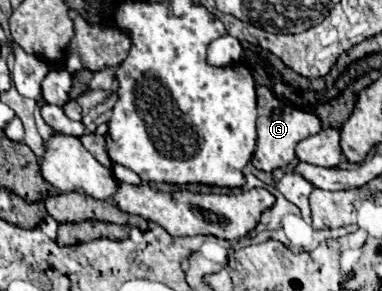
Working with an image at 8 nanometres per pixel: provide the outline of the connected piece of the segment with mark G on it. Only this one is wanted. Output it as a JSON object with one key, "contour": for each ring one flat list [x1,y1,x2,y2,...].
{"contour":[[258,87,256,93,258,93,258,123,256,123,258,143,256,143,256,153,252,157,252,165,256,169,270,173,276,167,284,167,284,165,292,163,296,143,300,139,320,131,322,125,316,115,302,111,302,109,296,109,296,107,288,107,282,101,278,101,268,87]]}

